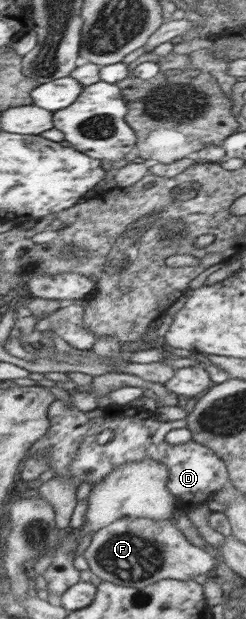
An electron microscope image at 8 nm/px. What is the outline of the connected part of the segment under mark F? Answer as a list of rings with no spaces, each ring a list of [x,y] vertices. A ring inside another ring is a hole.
[[[177,508],[168,519],[133,516],[119,519],[96,532],[82,555],[90,571],[101,581],[124,587],[150,585],[162,579],[188,581],[198,575],[212,576],[219,559],[211,548],[190,544],[178,530],[174,517],[184,514]]]

